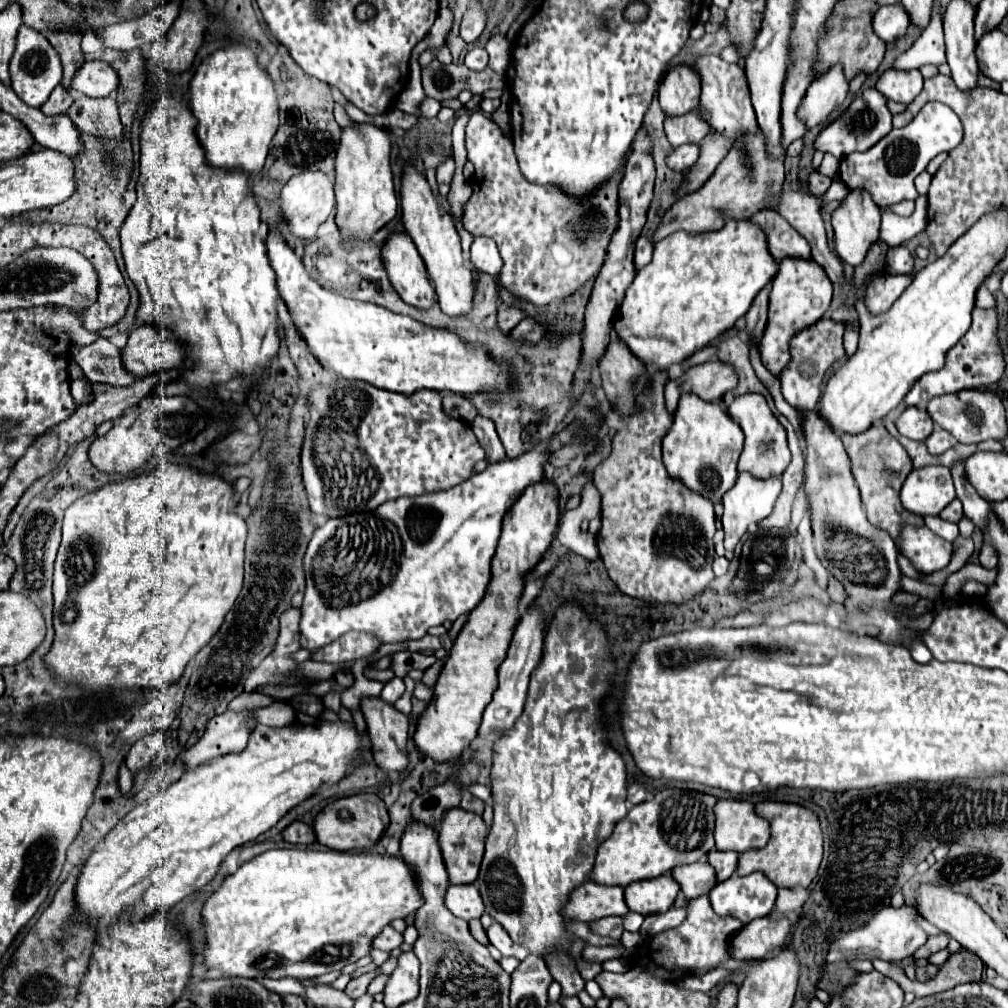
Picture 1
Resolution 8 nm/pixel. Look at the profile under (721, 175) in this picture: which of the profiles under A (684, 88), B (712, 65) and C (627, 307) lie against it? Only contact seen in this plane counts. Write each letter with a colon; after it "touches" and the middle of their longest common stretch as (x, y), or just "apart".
A: apart
B: touches (746, 132)
C: touches (702, 232)

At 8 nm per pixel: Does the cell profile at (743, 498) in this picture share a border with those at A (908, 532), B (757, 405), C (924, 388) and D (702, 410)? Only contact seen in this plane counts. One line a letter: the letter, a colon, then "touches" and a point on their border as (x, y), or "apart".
A: apart
B: touches (759, 478)
C: apart
D: touches (731, 487)

